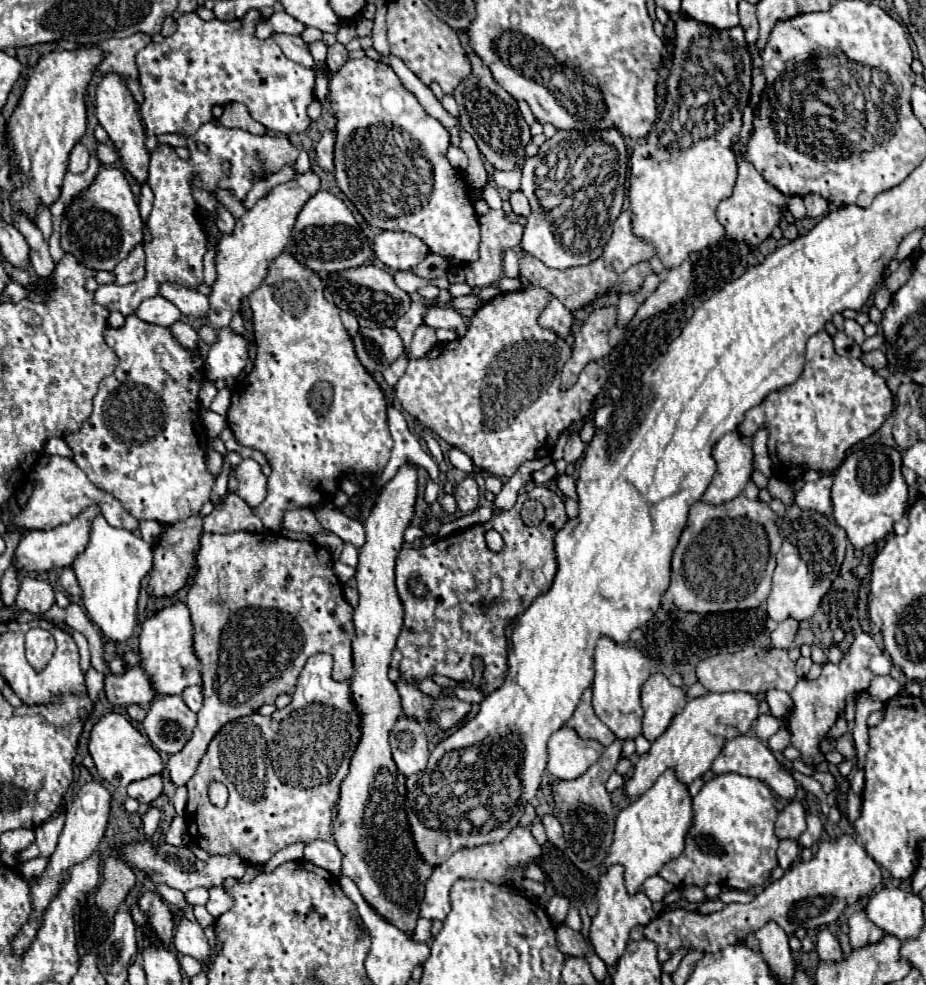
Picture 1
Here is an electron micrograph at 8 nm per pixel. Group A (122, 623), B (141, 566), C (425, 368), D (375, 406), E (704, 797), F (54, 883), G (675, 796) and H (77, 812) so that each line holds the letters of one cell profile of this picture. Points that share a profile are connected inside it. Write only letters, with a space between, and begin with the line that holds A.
A B
C
D
E
F H
G

